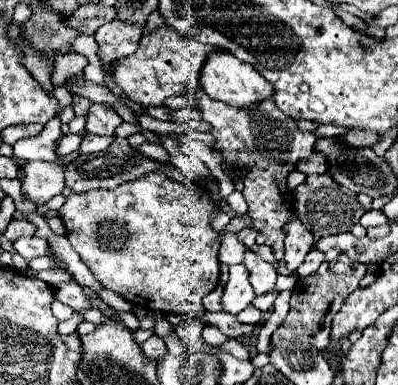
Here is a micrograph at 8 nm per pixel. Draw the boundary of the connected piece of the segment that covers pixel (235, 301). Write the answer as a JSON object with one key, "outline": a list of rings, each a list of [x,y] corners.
{"outline":[[[231,265],[229,273],[231,273],[231,277],[229,277],[229,283],[225,285],[225,291],[223,291],[221,311],[237,315],[239,311],[249,307],[255,293],[253,293],[253,287],[249,287],[249,275],[245,275],[245,267]]]}

